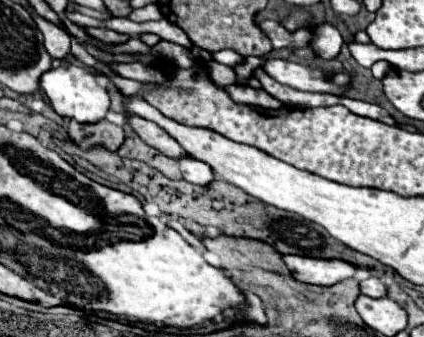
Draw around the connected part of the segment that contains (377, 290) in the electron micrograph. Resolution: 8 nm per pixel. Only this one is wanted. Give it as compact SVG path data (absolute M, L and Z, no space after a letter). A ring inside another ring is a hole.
M370 277L370 279L366 279L366 281L362 281L360 283L360 289L362 289L362 293L364 295L368 295L368 297L386 297L386 293L388 293L388 289L386 289L386 285L382 285L376 277Z

